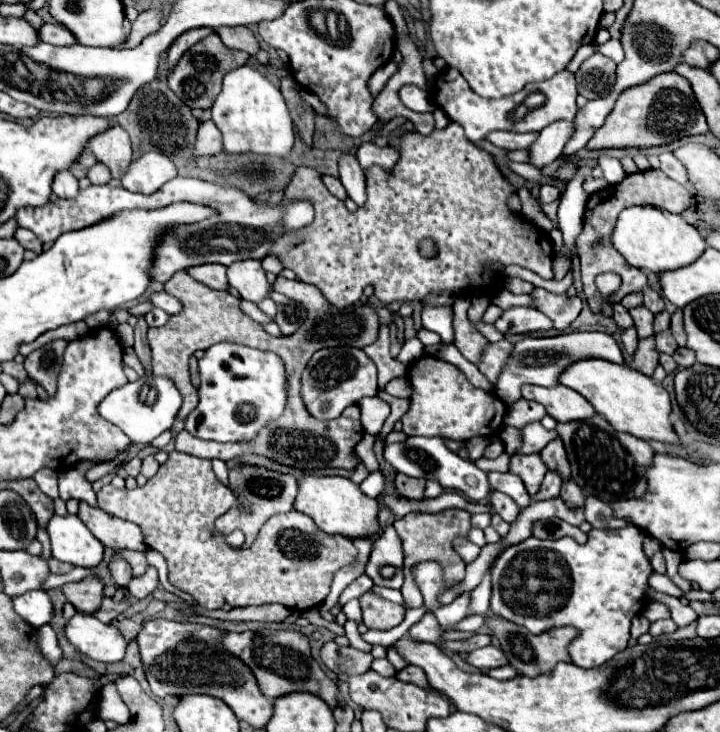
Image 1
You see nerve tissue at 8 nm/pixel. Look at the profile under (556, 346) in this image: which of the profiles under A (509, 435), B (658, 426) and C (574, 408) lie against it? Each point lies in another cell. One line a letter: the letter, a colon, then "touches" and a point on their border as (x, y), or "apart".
A: apart
B: touches (590, 358)
C: touches (538, 385)

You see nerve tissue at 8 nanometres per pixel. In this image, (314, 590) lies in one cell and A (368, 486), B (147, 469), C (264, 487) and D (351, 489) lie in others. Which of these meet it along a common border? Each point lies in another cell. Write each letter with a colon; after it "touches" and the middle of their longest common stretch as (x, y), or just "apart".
A: apart
B: touches (155, 473)
C: touches (228, 510)
D: touches (318, 526)

